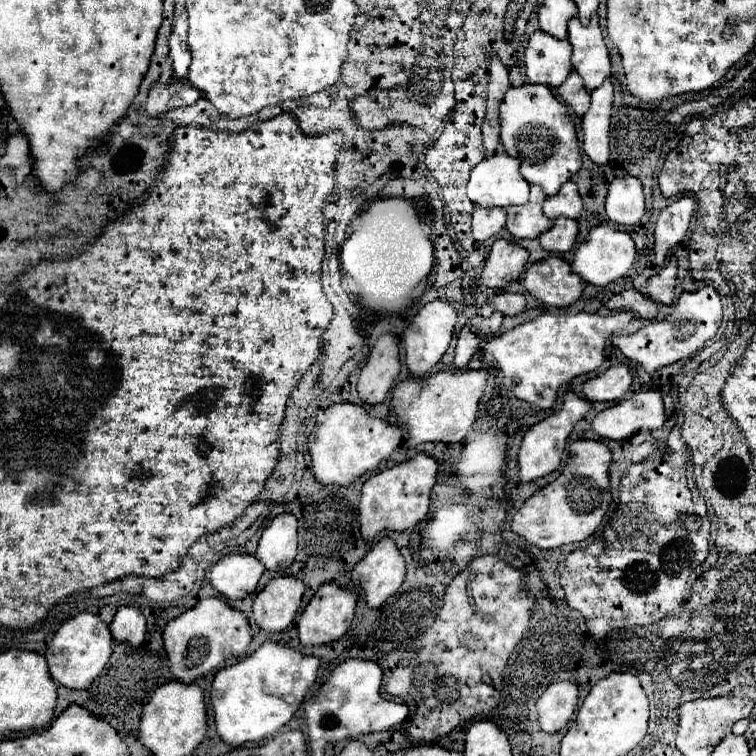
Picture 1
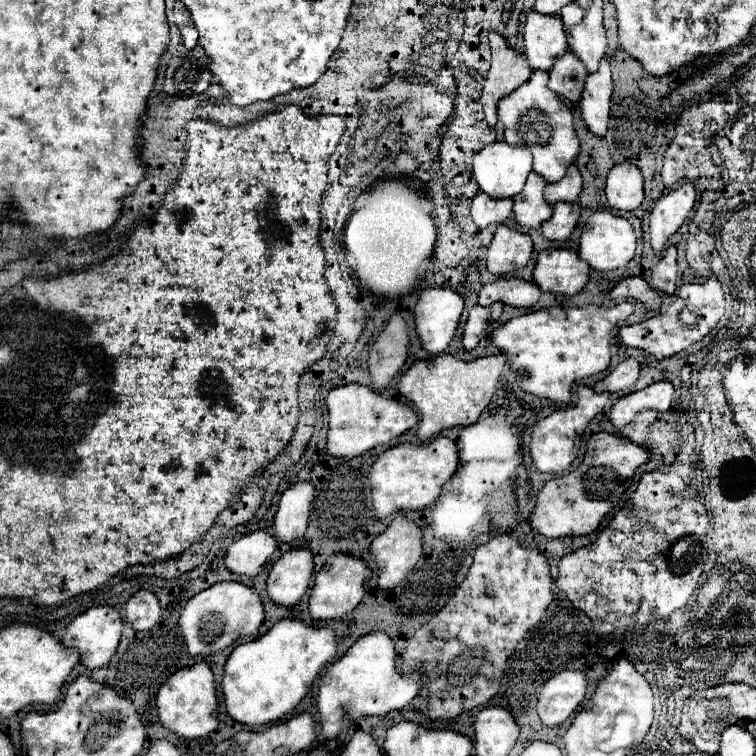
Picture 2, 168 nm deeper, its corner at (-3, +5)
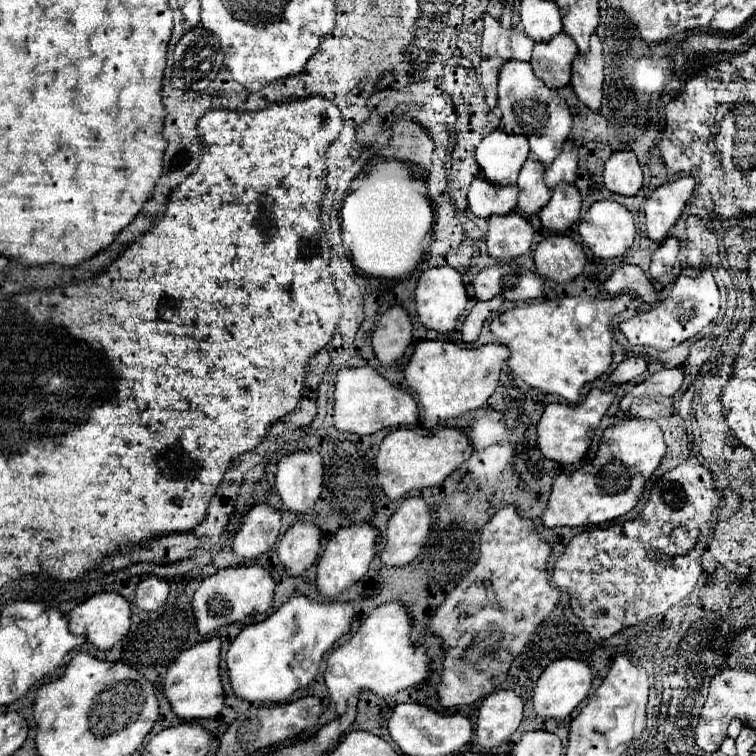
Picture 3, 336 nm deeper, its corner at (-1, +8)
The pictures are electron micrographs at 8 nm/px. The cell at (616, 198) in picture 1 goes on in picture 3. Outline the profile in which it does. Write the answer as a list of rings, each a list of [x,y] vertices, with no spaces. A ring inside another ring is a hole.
[[[618,150],[604,164],[604,184],[620,196],[634,196],[642,188],[642,168],[632,150]]]

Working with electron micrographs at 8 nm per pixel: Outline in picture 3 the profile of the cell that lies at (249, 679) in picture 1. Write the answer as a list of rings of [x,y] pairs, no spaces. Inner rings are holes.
[[[304,594],[288,598],[266,620],[248,624],[230,644],[226,662],[234,692],[248,702],[280,704],[298,688],[306,688],[318,674],[322,656],[338,638],[350,632],[352,602],[316,602]]]

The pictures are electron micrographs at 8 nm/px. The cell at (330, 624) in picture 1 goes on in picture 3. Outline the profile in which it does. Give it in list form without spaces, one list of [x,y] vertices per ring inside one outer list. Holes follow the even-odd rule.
[[[372,524],[346,526],[342,530],[336,530],[330,536],[328,546],[318,562],[318,590],[322,592],[322,596],[334,600],[334,598],[338,598],[338,594],[342,590],[350,588],[360,578],[364,578],[364,574],[368,572],[368,566],[376,554],[376,536],[378,536],[378,530]]]

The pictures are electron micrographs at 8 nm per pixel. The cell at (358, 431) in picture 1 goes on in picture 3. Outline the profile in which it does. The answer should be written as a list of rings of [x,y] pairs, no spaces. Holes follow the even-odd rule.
[[[372,366],[360,368],[342,368],[336,376],[336,392],[334,392],[334,424],[342,432],[356,434],[374,434],[382,428],[396,426],[412,426],[418,422],[418,404],[416,400],[402,388],[388,382],[382,374],[378,374]]]

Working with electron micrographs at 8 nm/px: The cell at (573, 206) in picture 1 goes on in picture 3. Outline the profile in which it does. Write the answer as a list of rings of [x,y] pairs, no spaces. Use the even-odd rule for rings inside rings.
[[[568,138],[562,146],[558,158],[546,166],[544,182],[548,188],[554,188],[560,182],[574,182],[578,178],[578,146]]]

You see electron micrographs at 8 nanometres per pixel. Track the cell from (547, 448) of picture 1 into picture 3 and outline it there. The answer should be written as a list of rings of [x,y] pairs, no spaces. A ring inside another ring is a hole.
[[[592,388],[590,394],[580,402],[580,404],[560,404],[560,402],[552,402],[544,408],[544,414],[538,422],[538,446],[542,450],[542,454],[548,460],[560,462],[560,464],[578,464],[590,450],[590,430],[596,430],[600,426],[602,416],[606,414],[606,410],[610,408],[614,400],[612,392],[602,392],[598,388]]]

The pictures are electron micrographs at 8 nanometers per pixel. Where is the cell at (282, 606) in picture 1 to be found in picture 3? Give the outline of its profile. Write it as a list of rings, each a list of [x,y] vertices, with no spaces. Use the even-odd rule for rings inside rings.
[[[294,522],[278,542],[278,558],[282,566],[298,576],[310,568],[320,552],[322,532],[310,522]]]

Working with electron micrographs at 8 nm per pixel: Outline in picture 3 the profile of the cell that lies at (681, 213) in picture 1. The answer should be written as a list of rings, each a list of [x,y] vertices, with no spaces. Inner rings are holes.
[[[678,178],[658,186],[652,196],[646,200],[646,232],[654,242],[662,242],[668,236],[668,230],[680,218],[688,198],[694,190],[694,178]]]

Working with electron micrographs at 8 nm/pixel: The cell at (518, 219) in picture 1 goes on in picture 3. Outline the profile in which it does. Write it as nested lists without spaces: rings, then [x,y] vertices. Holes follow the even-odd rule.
[[[528,158],[520,170],[520,178],[518,178],[518,212],[522,214],[536,214],[540,212],[546,202],[550,200],[552,190],[544,184],[542,180],[544,174],[544,166],[538,160]]]

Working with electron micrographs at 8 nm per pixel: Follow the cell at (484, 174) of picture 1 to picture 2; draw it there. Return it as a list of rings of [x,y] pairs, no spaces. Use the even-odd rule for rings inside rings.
[[[492,143],[478,151],[472,163],[478,187],[490,197],[514,197],[532,171],[532,155],[526,147]]]

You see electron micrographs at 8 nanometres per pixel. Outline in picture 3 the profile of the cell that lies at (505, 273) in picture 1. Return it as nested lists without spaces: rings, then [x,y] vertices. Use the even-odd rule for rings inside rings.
[[[510,212],[504,216],[488,218],[488,252],[498,260],[512,260],[516,256],[524,256],[530,252],[534,228],[526,216],[518,212]]]

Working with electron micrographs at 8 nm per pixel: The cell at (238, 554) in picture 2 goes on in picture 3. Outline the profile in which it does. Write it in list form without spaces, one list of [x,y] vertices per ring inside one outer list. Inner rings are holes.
[[[266,502],[254,504],[234,538],[236,554],[254,560],[274,548],[280,536],[280,512]]]

